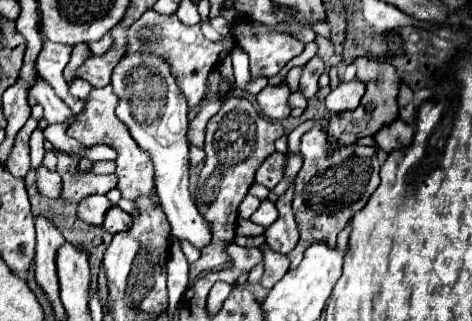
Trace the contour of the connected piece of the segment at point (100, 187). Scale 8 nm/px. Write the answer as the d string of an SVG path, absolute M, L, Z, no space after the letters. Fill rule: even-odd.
M56 150L58 159L57 172L64 181L60 199L64 203L78 203L86 195L106 195L110 189L116 187L116 175L96 175L94 171L86 173L76 167L74 173L70 173L70 165L74 165L74 157L66 157L63 152Z

